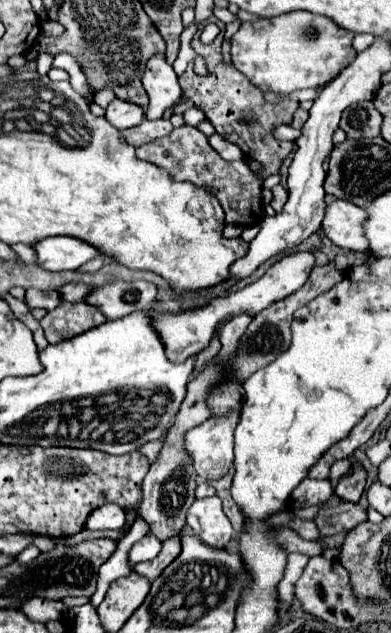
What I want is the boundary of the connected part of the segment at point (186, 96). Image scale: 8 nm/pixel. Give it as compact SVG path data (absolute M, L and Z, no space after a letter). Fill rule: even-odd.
M214 16L210 22L220 26L220 34L216 36L216 40L212 44L202 44L200 42L202 30L198 30L192 40L192 48L196 50L196 54L204 56L210 74L204 78L196 76L192 70L192 64L188 64L186 72L180 76L182 102L174 108L174 112L184 114L192 104L202 108L202 112L206 114L206 118L212 122L212 126L216 128L216 132L222 138L240 146L246 160L256 160L260 164L260 170L256 170L256 176L260 176L260 180L264 180L264 178L280 172L282 160L292 152L292 142L278 140L274 136L274 128L280 124L290 124L290 120L300 104L296 100L266 102L262 92L258 92L258 88L254 84L250 84L250 80L246 80L246 76L242 76L242 72L238 72L232 64L224 62L222 50L220 50L222 40L224 40L224 24ZM290 110L292 110L292 116L290 116Z

